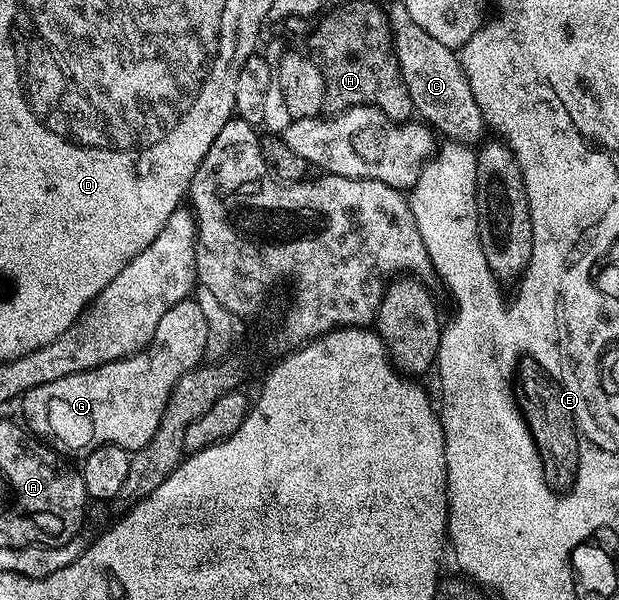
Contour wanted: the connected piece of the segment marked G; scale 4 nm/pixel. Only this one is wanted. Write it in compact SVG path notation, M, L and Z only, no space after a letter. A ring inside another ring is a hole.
M193 297L177 301L177 305L173 305L173 309L165 313L165 317L161 317L157 333L153 333L151 343L145 350L88 371L49 381L49 385L37 385L29 389L21 396L22 418L27 418L26 426L42 442L60 453L86 453L93 447L104 447L106 443L117 445L128 453L139 451L153 437L153 433L156 433L165 403L178 379L204 362L207 338L212 338L212 335L213 332L207 328L205 316L201 313L201 307Z

